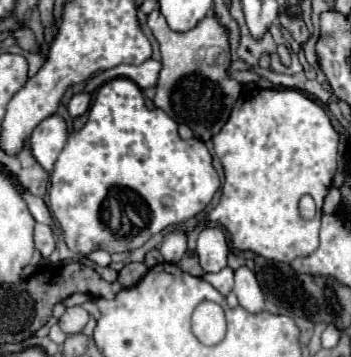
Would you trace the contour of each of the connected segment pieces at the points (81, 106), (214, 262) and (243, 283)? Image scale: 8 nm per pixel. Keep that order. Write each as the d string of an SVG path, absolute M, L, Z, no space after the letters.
M77 93L69 101L69 107L67 109L69 109L69 113L73 117L79 117L79 115L83 115L89 109L89 105L91 105L91 93Z
M205 227L197 239L197 255L199 263L205 271L221 271L227 265L229 245L225 233L219 227Z
M241 265L235 269L235 287L233 287L239 305L245 307L251 313L259 313L263 311L265 305L265 295L255 279L255 273L247 267Z

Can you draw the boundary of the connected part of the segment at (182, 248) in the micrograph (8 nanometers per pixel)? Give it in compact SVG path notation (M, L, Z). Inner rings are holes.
M169 233L161 243L161 253L165 255L165 262L177 263L188 250L187 239L183 233Z

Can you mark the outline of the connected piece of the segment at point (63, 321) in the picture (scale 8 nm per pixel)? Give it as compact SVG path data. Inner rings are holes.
M71 307L63 313L63 317L59 319L59 327L63 333L73 335L73 333L81 333L83 327L87 325L89 313L83 307Z

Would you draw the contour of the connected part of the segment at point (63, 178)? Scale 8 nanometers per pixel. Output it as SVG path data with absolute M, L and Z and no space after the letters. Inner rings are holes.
M113 79L107 81L105 85L99 87L97 97L89 109L89 119L85 123L85 127L81 131L73 131L67 139L65 149L59 153L59 159L55 163L55 169L51 173L51 189L49 189L49 211L51 215L59 221L61 229L63 229L63 237L67 247L73 253L79 255L89 255L95 249L105 249L109 253L121 253L121 251L131 251L141 247L149 237L161 233L165 227L169 225L181 225L187 219L199 215L201 211L205 211L205 207L213 201L213 195L217 193L217 189L221 187L221 179L219 173L213 167L213 157L209 153L209 149L205 147L205 143L199 137L191 137L191 139L181 139L177 133L177 123L163 111L163 109L147 109L145 101L143 101L143 93L141 89L131 81L131 79Z

